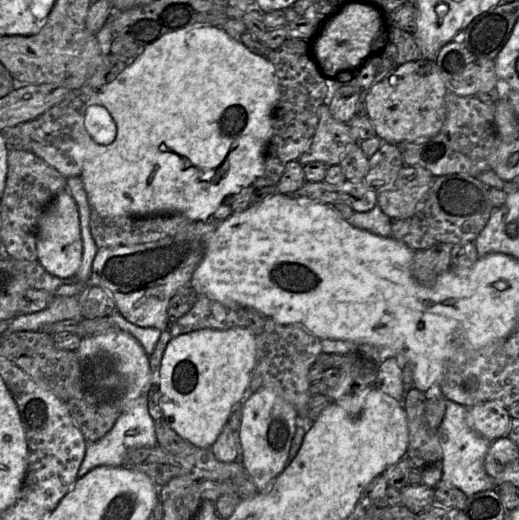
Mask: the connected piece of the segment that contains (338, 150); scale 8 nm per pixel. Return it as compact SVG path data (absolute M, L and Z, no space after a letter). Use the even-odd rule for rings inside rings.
M321 105L314 136L297 160L302 165L312 161L338 165L355 143L360 142L353 136L349 124L334 119L329 106Z

